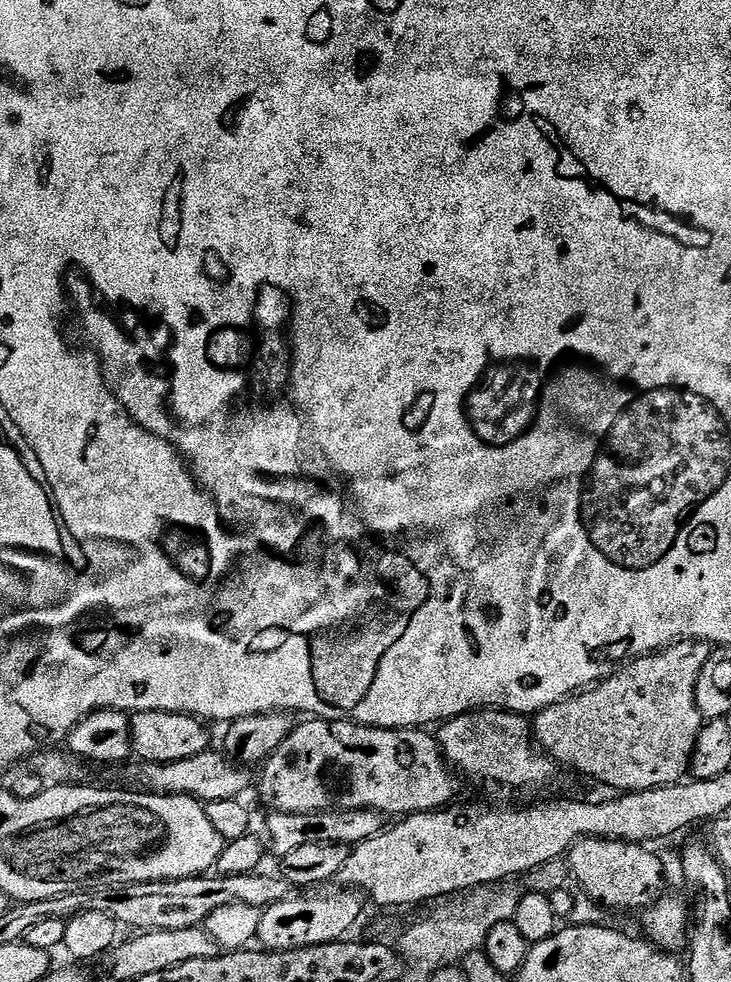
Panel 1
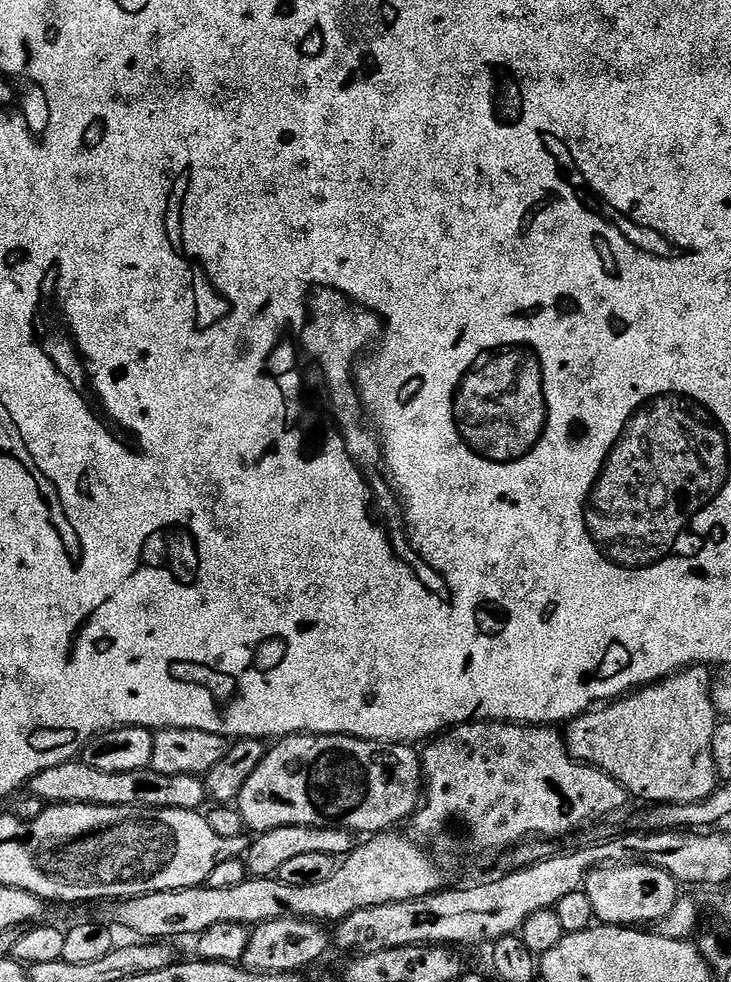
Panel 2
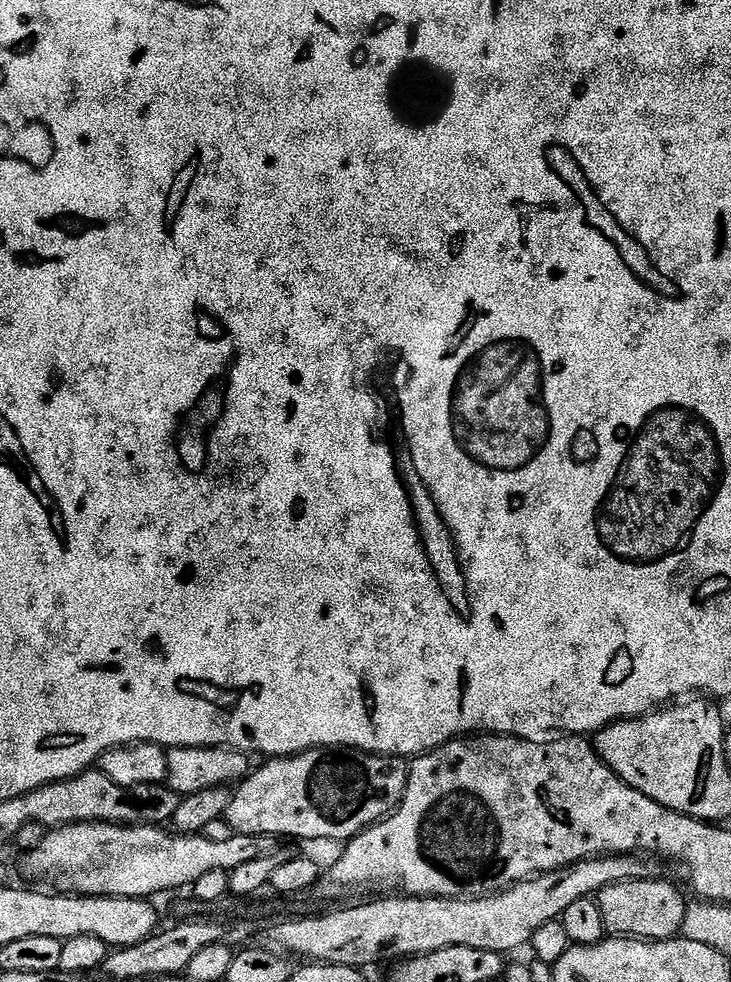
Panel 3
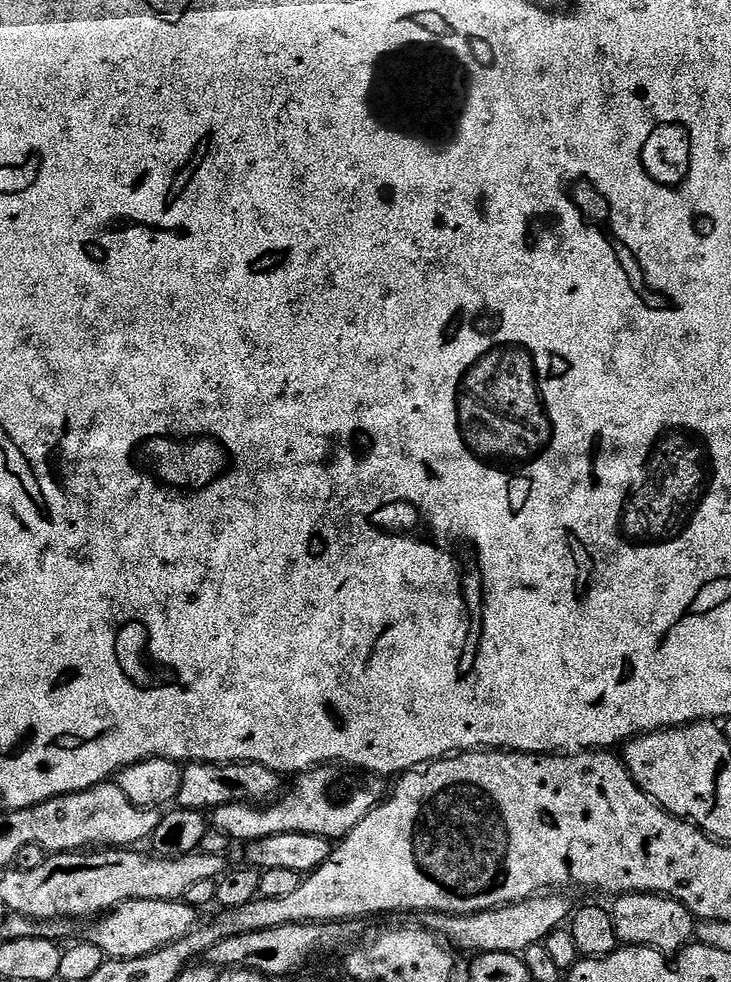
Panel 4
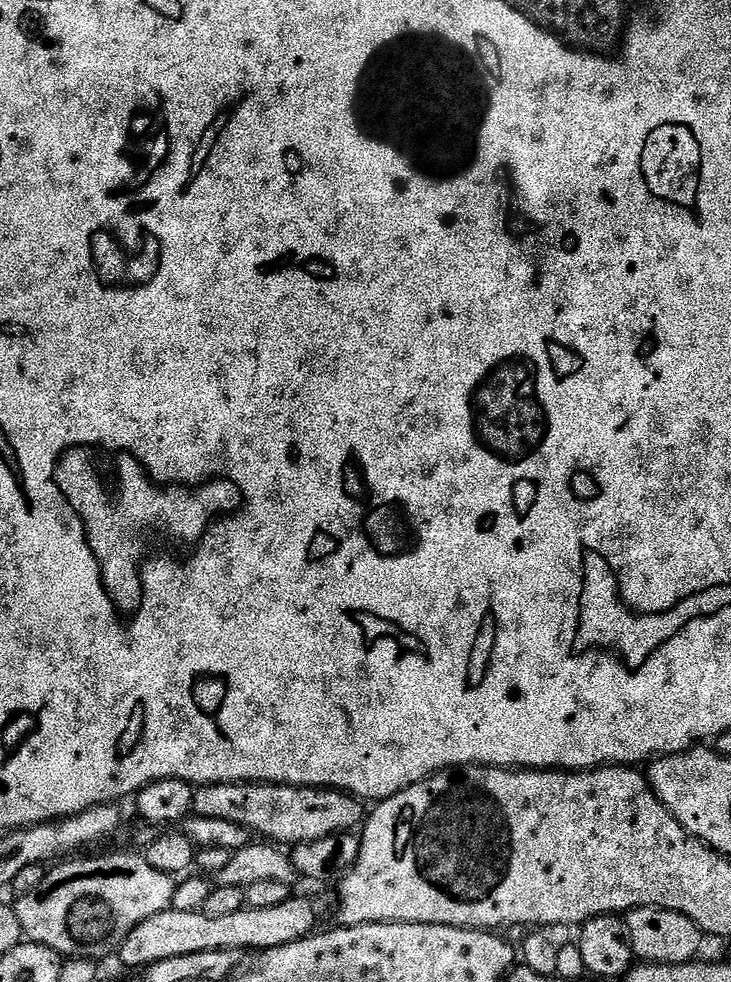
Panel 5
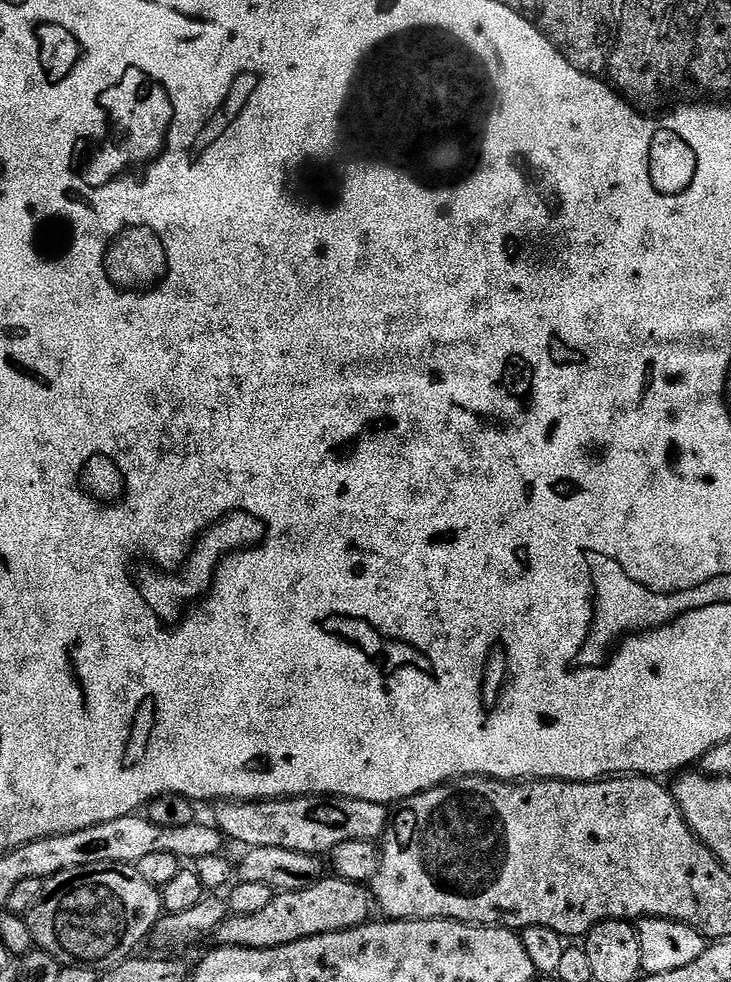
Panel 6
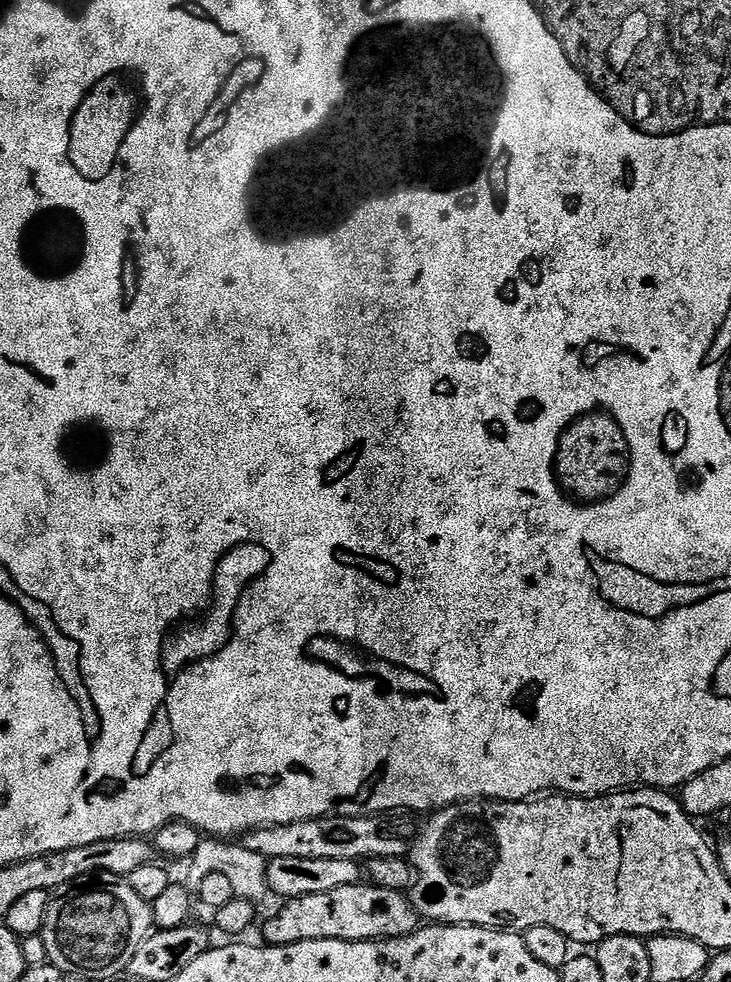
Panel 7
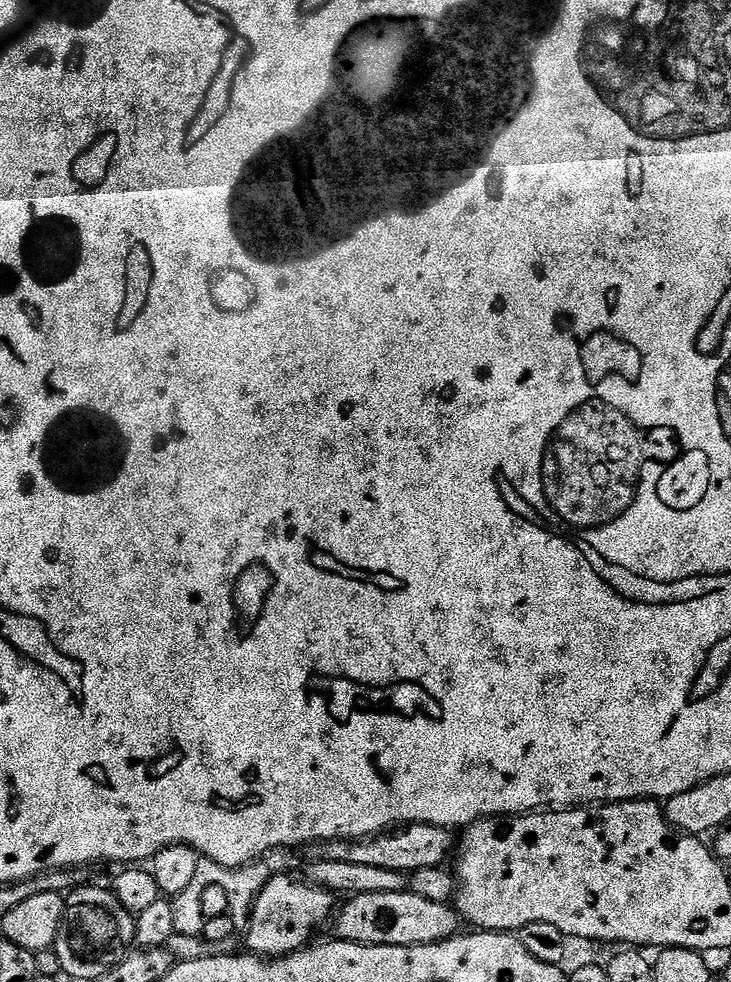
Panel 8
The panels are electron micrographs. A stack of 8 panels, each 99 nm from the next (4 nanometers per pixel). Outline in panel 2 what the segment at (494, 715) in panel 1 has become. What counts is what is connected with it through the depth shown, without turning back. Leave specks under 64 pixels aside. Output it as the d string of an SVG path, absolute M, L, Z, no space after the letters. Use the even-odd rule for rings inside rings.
M473 720L471 724L457 724L456 727L447 729L431 742L425 743L424 746L425 748L422 748L422 780L424 783L422 799L411 817L410 825L412 824L413 828L411 831L421 845L427 846L437 857L445 856L448 860L496 860L504 851L505 855L513 846L525 843L529 838L568 836L571 832L578 831L587 820L600 820L607 812L618 811L624 803L629 803L630 800L624 787L618 782L614 782L614 778L610 778L602 770L598 770L590 764L577 762L568 752L563 735L552 726L514 724L503 720Z

